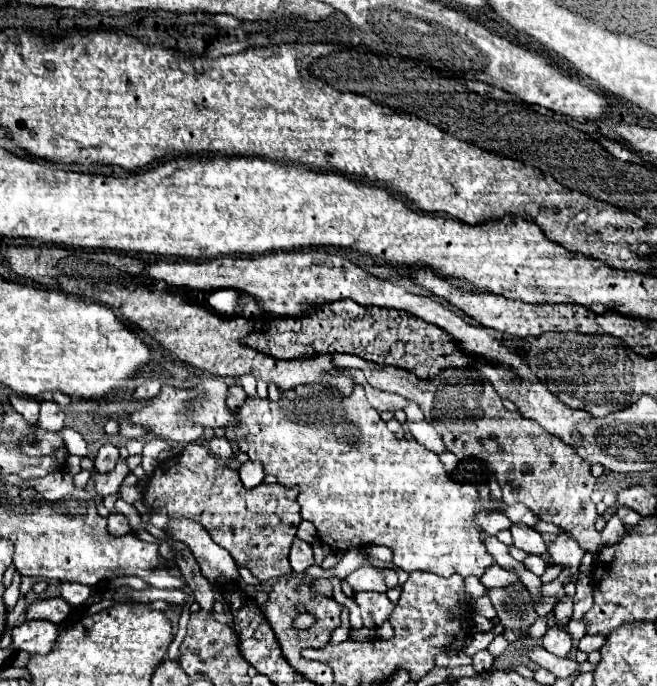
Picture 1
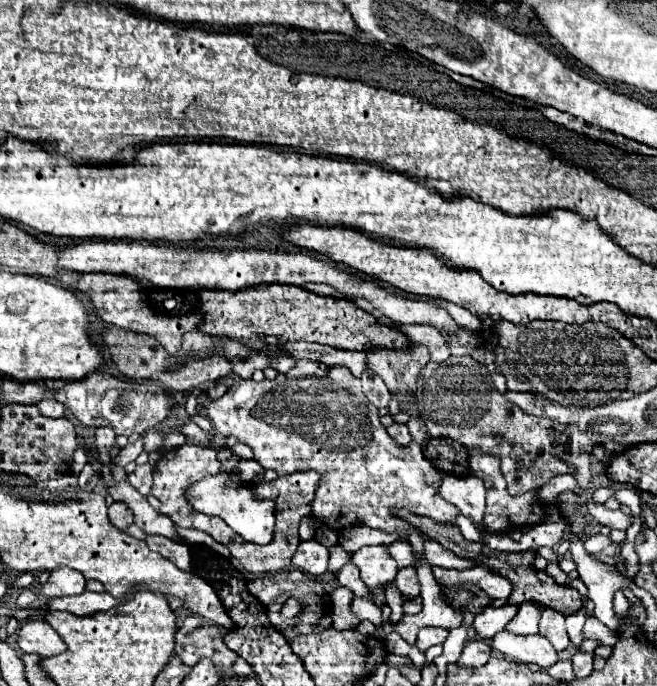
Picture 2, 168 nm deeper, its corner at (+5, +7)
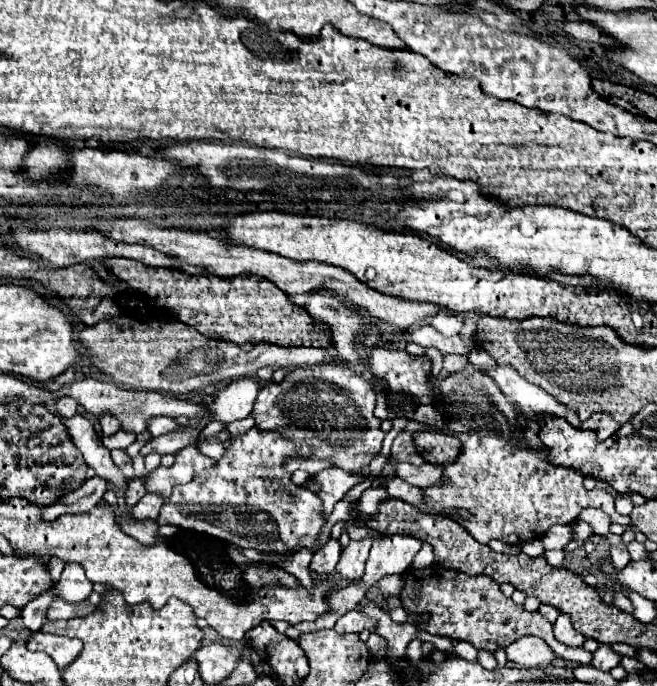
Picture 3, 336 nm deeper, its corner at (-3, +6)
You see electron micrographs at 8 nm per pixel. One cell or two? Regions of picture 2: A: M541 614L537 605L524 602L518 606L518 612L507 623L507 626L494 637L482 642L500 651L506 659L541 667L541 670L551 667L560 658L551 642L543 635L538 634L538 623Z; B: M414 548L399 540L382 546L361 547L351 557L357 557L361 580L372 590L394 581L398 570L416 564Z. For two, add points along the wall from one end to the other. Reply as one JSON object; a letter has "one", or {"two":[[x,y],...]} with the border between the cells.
{"A":{"two":[[504,630],[517,634],[537,634]]},"B":{"two":[[381,546],[394,560],[398,569]]}}

